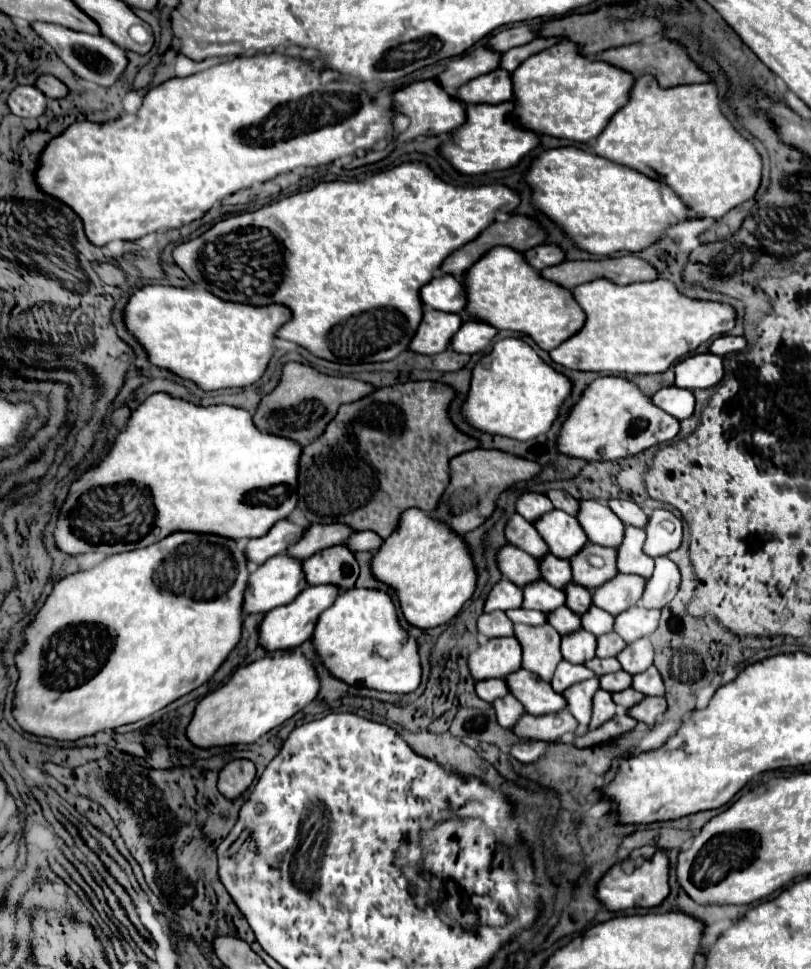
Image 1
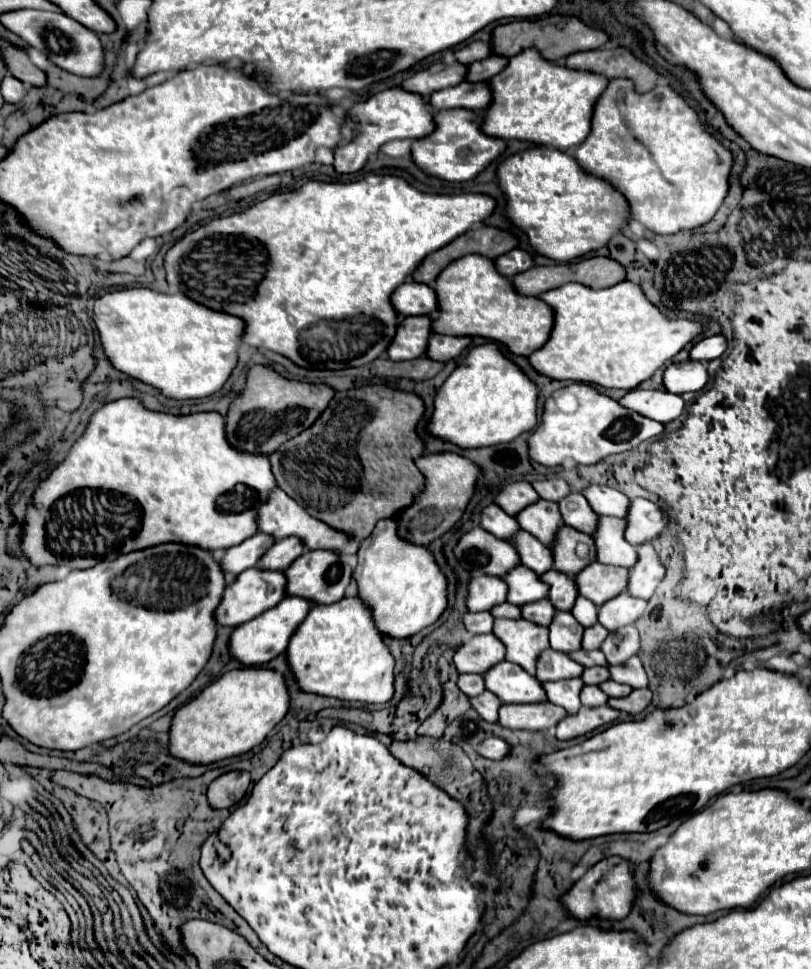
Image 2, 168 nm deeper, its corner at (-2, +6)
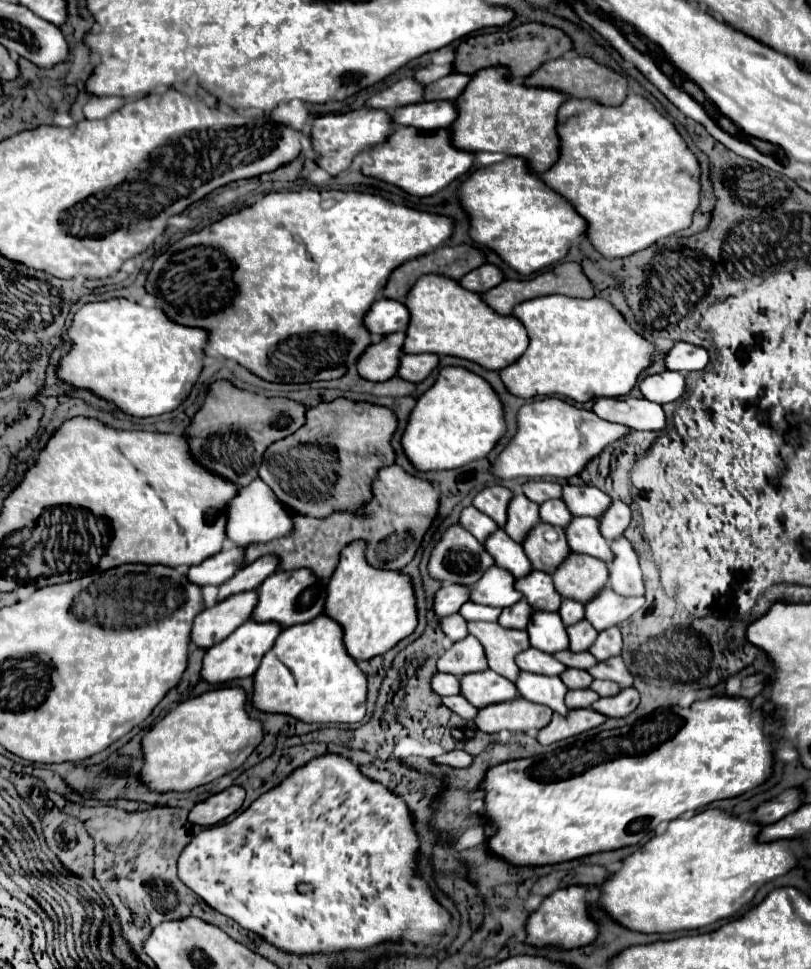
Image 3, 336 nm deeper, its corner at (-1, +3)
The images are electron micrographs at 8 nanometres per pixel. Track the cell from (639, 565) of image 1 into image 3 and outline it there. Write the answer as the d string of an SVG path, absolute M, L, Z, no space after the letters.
M573 517L571 525L565 527L565 533L567 543L575 553L585 553L611 563L613 553L609 549L609 541L599 533L599 521L595 517Z

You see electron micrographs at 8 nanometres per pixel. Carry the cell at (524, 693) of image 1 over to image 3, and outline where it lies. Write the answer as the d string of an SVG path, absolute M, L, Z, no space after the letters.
M491 669L481 673L467 673L459 679L459 685L459 695L467 697L467 701L471 701L471 705L475 705L477 709L519 697L519 693L515 691L515 683L507 681Z

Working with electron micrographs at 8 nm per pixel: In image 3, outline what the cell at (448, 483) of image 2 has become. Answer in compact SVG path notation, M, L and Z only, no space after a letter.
M389 465L377 473L371 483L371 493L373 499L363 505L363 509L351 513L331 513L331 517L315 519L289 511L295 521L295 529L287 537L279 537L279 541L269 541L267 545L247 545L247 563L253 563L261 555L275 553L275 557L279 557L279 571L311 569L315 571L315 577L329 579L339 561L339 551L347 547L347 543L363 539L369 565L387 571L403 569L413 559L423 533L429 529L437 513L439 489L423 479L407 475L399 465Z

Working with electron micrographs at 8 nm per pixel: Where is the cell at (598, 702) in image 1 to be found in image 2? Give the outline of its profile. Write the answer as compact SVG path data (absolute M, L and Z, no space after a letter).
M584 686L580 700L582 700L582 706L586 708L598 708L608 704L608 696L600 690L600 686Z

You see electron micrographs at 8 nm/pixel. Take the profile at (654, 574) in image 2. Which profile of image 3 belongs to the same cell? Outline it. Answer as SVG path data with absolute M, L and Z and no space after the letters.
M625 537L611 541L615 559L609 565L609 587L619 595L643 595L643 575L637 553Z

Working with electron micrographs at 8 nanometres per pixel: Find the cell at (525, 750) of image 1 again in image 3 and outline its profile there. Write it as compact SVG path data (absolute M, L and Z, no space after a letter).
M449 751L449 753L433 759L435 765L449 765L449 767L467 767L467 765L471 765L471 761L473 761L473 757L467 755L465 751Z

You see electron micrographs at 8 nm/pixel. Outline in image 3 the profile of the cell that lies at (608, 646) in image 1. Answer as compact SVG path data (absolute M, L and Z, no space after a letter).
M583 619L583 621L567 627L569 649L571 649L571 651L587 651L589 645L597 639L597 635L599 635L599 633L593 629L593 625Z

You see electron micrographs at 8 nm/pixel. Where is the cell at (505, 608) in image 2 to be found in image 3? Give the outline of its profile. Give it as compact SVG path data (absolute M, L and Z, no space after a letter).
M467 601L467 603L459 609L459 615L465 617L467 621L497 621L497 619L499 619L499 611L501 611L501 609L487 607L487 605L477 605L477 603Z

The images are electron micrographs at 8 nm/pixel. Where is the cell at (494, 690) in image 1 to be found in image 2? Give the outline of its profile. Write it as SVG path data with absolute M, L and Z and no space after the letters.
M460 674L458 686L460 686L460 690L464 690L466 696L476 696L486 690L482 674Z

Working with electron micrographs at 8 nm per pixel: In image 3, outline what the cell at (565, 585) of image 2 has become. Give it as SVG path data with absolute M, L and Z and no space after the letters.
M533 571L527 577L515 581L515 589L523 593L533 611L557 611L561 605L561 595L555 591L551 575L543 571Z

